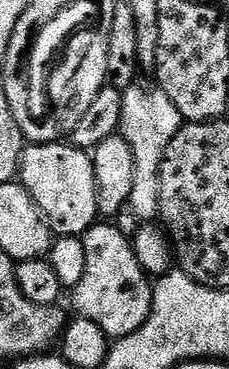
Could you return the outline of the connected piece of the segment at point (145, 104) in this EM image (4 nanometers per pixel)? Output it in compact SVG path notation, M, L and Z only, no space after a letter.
M134 82L122 91L123 118L119 135L131 146L135 154L135 186L131 186L128 211L138 216L138 221L153 222L159 216L159 186L161 185L161 163L167 146L181 129L182 119L174 103L160 87L144 88L141 82Z

